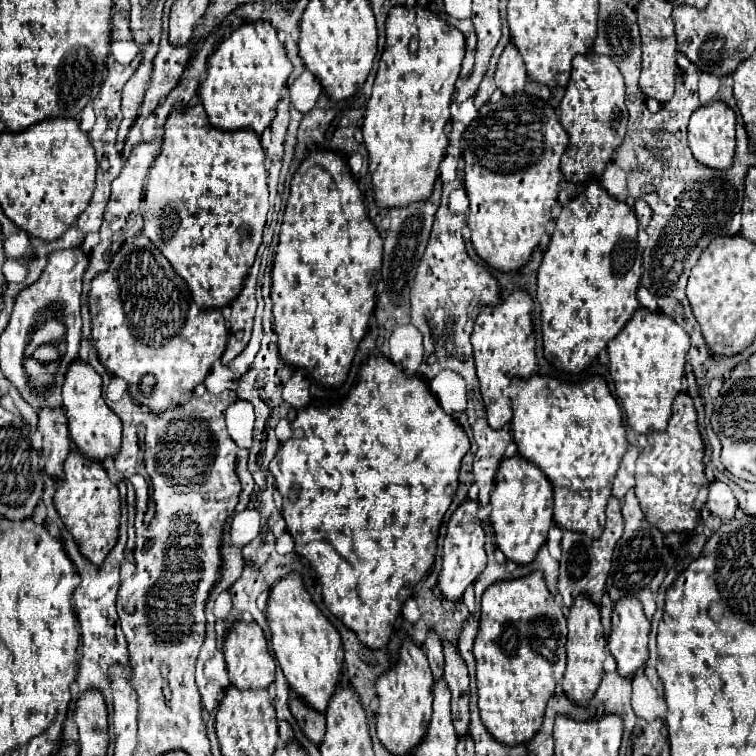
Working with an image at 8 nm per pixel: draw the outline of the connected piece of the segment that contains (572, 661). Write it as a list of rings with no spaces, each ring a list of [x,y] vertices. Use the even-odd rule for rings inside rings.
[[[577,597],[573,607],[569,607],[567,629],[569,629],[569,633],[567,633],[567,667],[565,667],[561,685],[563,685],[565,695],[571,701],[575,701],[579,705],[587,705],[601,683],[603,661],[607,655],[607,649],[605,649],[607,641],[605,641],[605,631],[601,627],[601,619],[599,619],[599,607],[593,605],[589,601],[589,597]]]

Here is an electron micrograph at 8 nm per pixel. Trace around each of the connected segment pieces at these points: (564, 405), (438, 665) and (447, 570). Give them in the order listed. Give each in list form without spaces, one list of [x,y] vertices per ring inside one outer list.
[[[535,373],[529,379],[513,377],[511,383],[513,419],[509,429],[517,443],[517,453],[527,461],[533,461],[553,485],[553,519],[559,527],[571,531],[583,531],[593,537],[601,535],[605,527],[605,505],[611,495],[611,479],[617,473],[619,461],[627,449],[627,437],[623,429],[623,417],[617,401],[609,393],[607,381],[601,375],[591,375],[579,383],[565,383],[551,375]]]
[[[427,633],[425,637],[425,645],[423,645],[423,651],[429,659],[429,665],[431,665],[431,671],[433,671],[433,677],[439,679],[443,675],[443,649],[441,649],[441,641],[437,637],[437,633]]]
[[[465,499],[451,515],[449,525],[447,525],[447,535],[443,541],[443,571],[439,575],[439,589],[441,593],[451,599],[457,601],[463,597],[465,589],[477,579],[477,575],[483,571],[487,557],[485,557],[485,531],[483,525],[477,517],[477,501],[473,499]]]

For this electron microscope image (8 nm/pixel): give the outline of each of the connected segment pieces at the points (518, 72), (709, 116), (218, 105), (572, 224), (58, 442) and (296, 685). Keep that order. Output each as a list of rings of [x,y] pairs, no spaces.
[[[509,43],[499,57],[497,71],[495,71],[495,83],[505,95],[515,95],[515,93],[523,91],[525,81],[527,81],[525,63],[521,61],[517,47],[513,43]]]
[[[723,101],[701,105],[693,111],[689,121],[689,149],[695,159],[713,169],[729,169],[735,153],[735,113]]]
[[[269,21],[243,23],[207,59],[207,79],[199,85],[199,97],[209,121],[217,129],[253,129],[261,135],[275,117],[281,89],[291,71],[293,67],[273,25]]]
[[[595,179],[585,185],[583,193],[563,205],[561,215],[555,221],[555,233],[551,235],[537,273],[537,299],[541,305],[545,357],[555,365],[555,369],[569,373],[583,371],[599,355],[599,351],[607,347],[607,341],[613,339],[633,317],[639,307],[637,287],[643,259],[643,249],[639,247],[637,235],[639,221],[635,209],[609,195]]]
[[[45,407],[39,411],[39,431],[43,433],[45,471],[51,477],[63,477],[63,461],[71,449],[67,417],[63,407]]]
[[[297,571],[287,573],[269,591],[265,615],[271,631],[271,647],[275,659],[279,661],[289,681],[289,687],[299,697],[303,697],[313,709],[323,713],[333,695],[337,681],[341,679],[343,647],[339,633],[313,603],[311,595],[303,585],[303,577]]]

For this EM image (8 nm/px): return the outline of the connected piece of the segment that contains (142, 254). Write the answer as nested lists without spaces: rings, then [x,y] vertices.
[[[137,235],[131,243],[125,243],[111,259],[109,269],[95,275],[91,281],[91,339],[97,349],[99,361],[107,371],[127,381],[131,397],[139,405],[147,405],[153,413],[161,413],[169,407],[179,405],[183,391],[193,391],[207,373],[211,365],[223,355],[229,331],[221,309],[201,309],[191,297],[189,287],[175,273],[171,263],[163,253],[151,245],[145,235]]]

